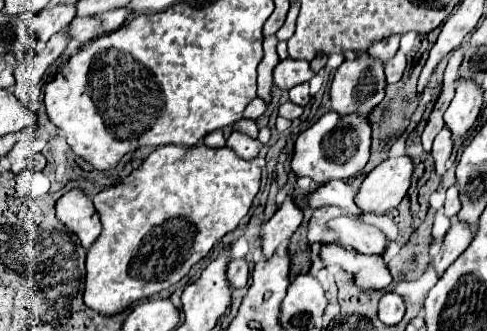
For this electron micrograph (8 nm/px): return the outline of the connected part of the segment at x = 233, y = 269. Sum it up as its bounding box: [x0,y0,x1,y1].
[227,259,247,289]

